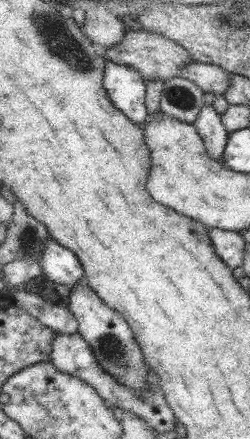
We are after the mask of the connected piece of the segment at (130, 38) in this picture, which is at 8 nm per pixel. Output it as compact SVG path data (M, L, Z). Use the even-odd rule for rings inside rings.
M149 30L127 31L119 44L106 49L105 57L111 62L140 71L147 81L157 77L166 80L169 77L180 76L182 68L194 62L193 56L185 50L184 46Z

